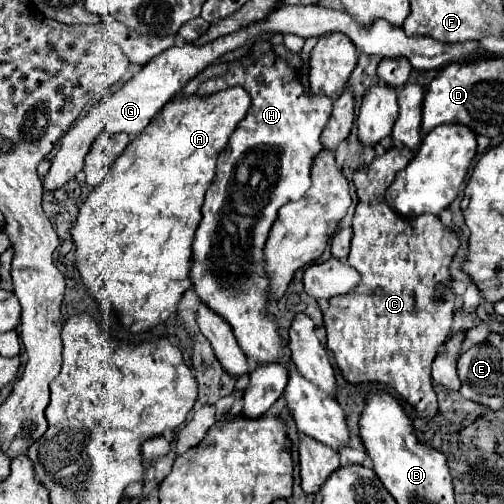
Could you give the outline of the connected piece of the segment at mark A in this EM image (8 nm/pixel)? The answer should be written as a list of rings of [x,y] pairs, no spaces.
[[[241,87],[223,89],[223,91],[219,91],[215,95],[209,95],[209,97],[203,97],[203,99],[197,97],[197,95],[191,95],[191,97],[185,97],[185,99],[183,97],[173,99],[171,103],[165,105],[163,113],[157,115],[151,121],[151,125],[137,139],[133,139],[129,143],[127,151],[123,151],[123,155],[119,155],[119,159],[113,163],[113,175],[111,175],[111,179],[107,179],[99,187],[91,189],[91,193],[87,195],[87,201],[79,207],[79,217],[77,217],[75,225],[71,227],[71,239],[73,239],[73,245],[75,245],[75,265],[77,265],[77,271],[81,275],[81,283],[87,289],[89,297],[97,301],[99,314],[103,320],[116,316],[119,319],[119,323],[123,325],[123,329],[127,329],[131,333],[141,333],[141,331],[147,331],[147,329],[153,329],[153,327],[161,325],[171,313],[177,311],[183,293],[187,289],[191,289],[191,277],[189,277],[191,257],[193,257],[191,243],[193,243],[195,231],[197,231],[197,225],[201,221],[201,205],[203,205],[205,191],[211,185],[211,179],[215,177],[215,163],[217,163],[219,153],[223,151],[223,147],[229,141],[231,129],[235,129],[237,123],[243,119],[243,115],[249,109],[249,103],[251,103],[251,97]]]

